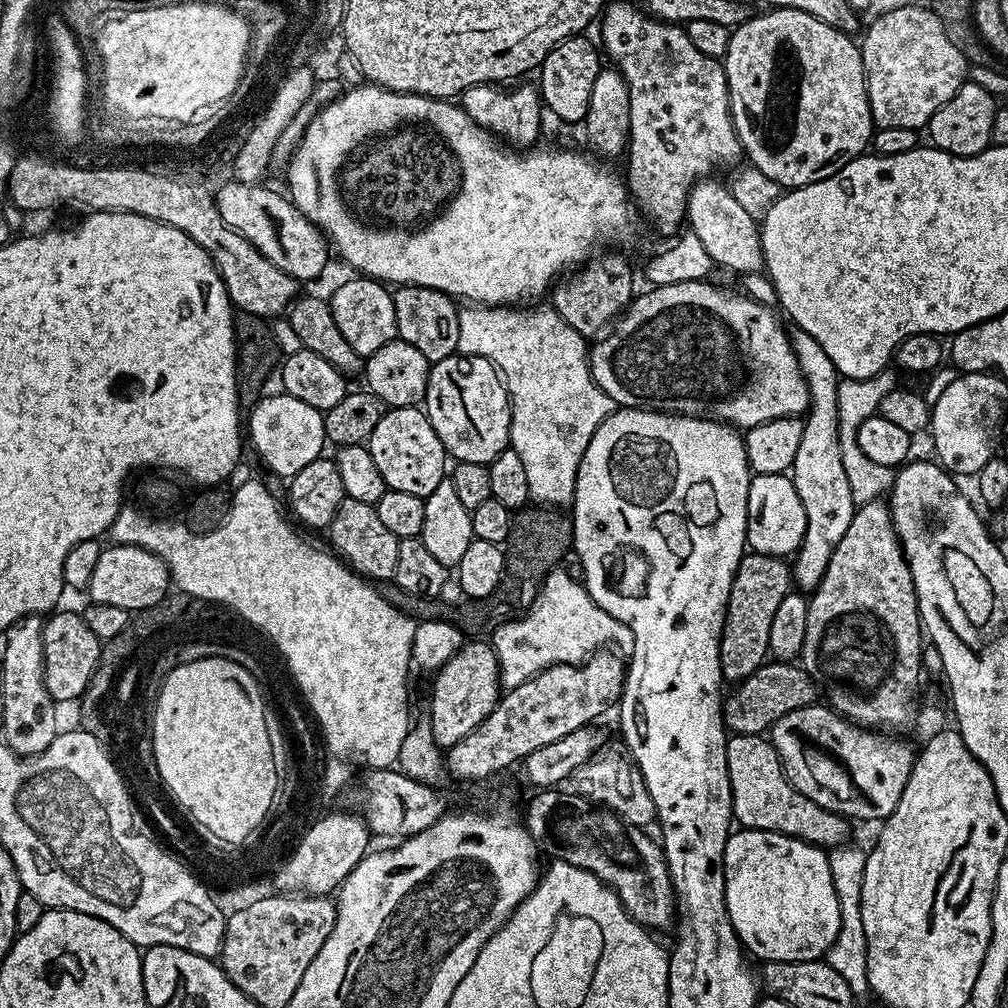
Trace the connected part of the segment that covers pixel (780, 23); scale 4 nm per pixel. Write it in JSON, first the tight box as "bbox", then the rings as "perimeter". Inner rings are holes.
{"bbox":[722,8,874,190],"perimeter":[[[772,8],[767,11],[761,16],[749,15],[746,23],[731,29],[732,37],[728,43],[726,54],[722,58],[722,63],[728,83],[728,93],[730,94],[734,130],[740,139],[740,147],[747,163],[753,168],[762,170],[762,174],[766,174],[766,178],[774,178],[774,182],[778,182],[781,189],[791,190],[814,182],[822,182],[826,178],[838,174],[838,170],[842,170],[842,166],[846,166],[851,160],[856,160],[865,155],[866,149],[872,143],[874,125],[870,114],[868,87],[866,86],[866,74],[860,53],[860,44],[857,41],[852,41],[855,39],[849,33],[841,32],[839,28],[830,26],[797,8]]]}

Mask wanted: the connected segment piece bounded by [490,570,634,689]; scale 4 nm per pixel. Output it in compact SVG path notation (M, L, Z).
M563 570L550 573L542 582L531 612L527 612L521 620L498 626L498 630L492 633L490 643L500 663L500 683L505 689L522 686L522 682L555 664L583 664L593 652L599 652L605 646L621 654L631 654L634 650L634 634L630 626L618 622L618 618L610 618L610 614L606 614L606 610L590 598L583 583L573 576Z

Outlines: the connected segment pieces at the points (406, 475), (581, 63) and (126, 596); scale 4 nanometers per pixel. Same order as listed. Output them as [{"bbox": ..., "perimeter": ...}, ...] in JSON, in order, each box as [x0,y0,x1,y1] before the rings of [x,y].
[{"bbox":[366,407,446,496],"perimeter":[[[419,407],[388,408],[382,422],[374,426],[368,435],[366,446],[378,465],[378,471],[394,490],[406,490],[406,494],[429,496],[446,478],[446,453],[434,426],[430,426],[427,415]]]},{"bbox":[538,34,602,125],"perimeter":[[[584,34],[569,36],[557,48],[550,50],[538,69],[538,87],[543,107],[547,111],[549,108],[558,119],[568,124],[579,125],[583,121],[590,106],[590,89],[594,87],[594,78],[598,78],[602,67],[602,56],[597,45],[592,45],[586,37]]]},{"bbox":[86,544,169,614],"perimeter":[[[112,544],[101,551],[86,596],[93,604],[118,606],[131,614],[137,614],[152,610],[169,592],[168,566],[161,556],[155,556],[150,550],[138,546]]]}]

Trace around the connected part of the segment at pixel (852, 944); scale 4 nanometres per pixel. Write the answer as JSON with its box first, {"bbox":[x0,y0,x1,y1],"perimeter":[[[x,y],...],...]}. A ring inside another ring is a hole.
{"bbox":[827,843,868,994],"perimeter":[[[855,843],[840,844],[828,852],[830,874],[834,878],[834,886],[840,903],[840,929],[838,938],[830,946],[827,962],[846,978],[853,994],[867,993],[868,971],[866,970],[866,930],[862,930],[862,878],[866,874],[867,851],[862,847],[855,848]]]}

